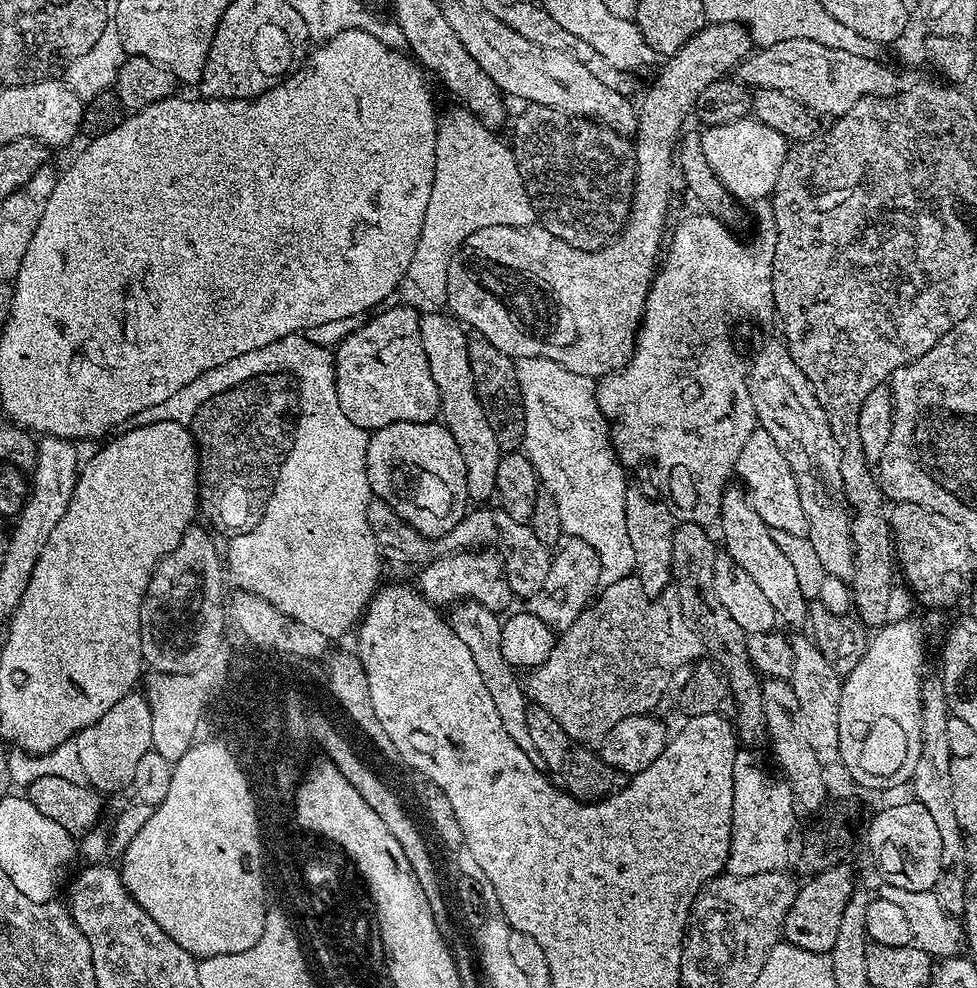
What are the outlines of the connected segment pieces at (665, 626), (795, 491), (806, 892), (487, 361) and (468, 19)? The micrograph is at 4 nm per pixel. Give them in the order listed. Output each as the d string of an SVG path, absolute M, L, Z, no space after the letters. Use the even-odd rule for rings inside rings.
M636 574L622 578L613 584L603 585L599 595L584 609L582 614L578 614L578 618L575 622L573 622L569 628L563 629L563 631L555 637L555 644L553 649L550 650L549 657L546 658L541 665L538 665L537 668L533 668L527 673L526 695L529 701L538 706L542 706L542 710L546 710L546 714L550 718L554 718L554 722L558 722L558 726L562 726L562 730L566 730L566 734L572 741L579 742L584 746L599 745L600 741L606 738L606 734L610 734L610 730L614 730L614 726L618 726L618 722L622 722L622 718L643 716L651 713L653 711L652 707L663 698L664 691L667 690L668 683L672 680L672 675L674 675L679 668L686 667L685 669L687 669L693 662L701 659L702 645L699 632L689 623L683 611L681 611L675 603L672 603L673 605L659 604L660 602L659 599L648 596L646 590L642 590L642 582L640 581L639 575Z
M756 427L750 438L746 438L746 446L742 446L738 454L734 472L737 477L741 476L745 480L743 483L750 493L751 502L769 528L782 532L807 529L808 519L802 508L800 486L796 481L796 475L792 472L783 449L765 428Z
M845 862L819 872L805 879L796 889L794 906L784 923L783 939L802 950L821 954L831 953L834 942L838 942L838 930L842 927L842 914L846 914L846 904L850 902L852 892L858 887L852 881L851 863Z
M469 331L467 337L470 370L476 383L476 393L482 402L482 410L490 422L490 430L494 430L494 438L501 453L521 451L526 434L526 414L518 386L516 360L502 354L502 350L498 350L498 346L493 346L490 338L486 338L480 332Z
M444 2L440 9L470 56L493 79L502 93L509 97L517 96L520 102L562 110L567 116L584 116L621 134L637 131L637 105L632 105L625 93L610 90L606 82L590 74L590 70L586 70L586 66L582 66L582 62L578 62L578 58L569 52L546 50L546 46L538 46L522 38L522 34L510 30L510 26L494 18L494 14L487 12L479 2Z

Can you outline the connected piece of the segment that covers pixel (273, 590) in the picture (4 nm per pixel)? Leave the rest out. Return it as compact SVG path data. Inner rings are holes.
M291 332L286 334L286 338L278 338L278 342L270 342L270 346L238 354L238 358L222 362L222 366L214 366L206 370L206 374L198 374L194 382L186 382L186 386L182 386L182 390L178 390L170 398L165 398L154 406L146 406L146 410L138 410L138 414L123 420L119 431L129 432L142 426L154 426L154 422L191 425L198 410L202 410L206 402L238 386L242 374L294 374L300 394L300 414L296 421L296 436L292 439L292 449L288 452L284 465L280 467L276 488L272 491L262 522L258 522L254 530L238 534L227 541L229 544L226 568L231 579L232 576L236 579L237 589L262 597L278 610L282 610L282 614L286 614L291 620L297 620L310 630L318 630L318 634L336 642L339 636L346 635L348 631L349 635L353 631L354 625L368 607L368 601L377 591L381 583L382 557L368 521L368 505L373 499L372 489L368 487L366 466L369 433L354 426L354 422L350 422L350 418L342 414L342 406L336 393L336 358L333 349L323 348L306 337L304 332Z

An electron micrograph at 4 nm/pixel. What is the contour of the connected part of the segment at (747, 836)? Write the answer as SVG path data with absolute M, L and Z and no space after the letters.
M744 750L737 751L734 758L734 774L736 781L734 782L734 806L732 807L732 846L728 855L727 875L730 876L753 876L754 874L766 874L767 872L783 872L789 866L794 856L794 844L792 848L792 831L796 828L796 812L798 813L798 805L792 795L792 790L788 786L788 781L779 775L771 776L768 772L763 772L758 765L752 764L752 756Z

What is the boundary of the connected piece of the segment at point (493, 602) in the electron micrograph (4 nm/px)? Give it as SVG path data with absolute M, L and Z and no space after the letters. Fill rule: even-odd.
M457 550L441 555L431 564L423 565L418 591L424 599L437 606L457 602L475 602L491 612L503 613L503 608L514 600L512 585L508 583L505 565L488 550Z

